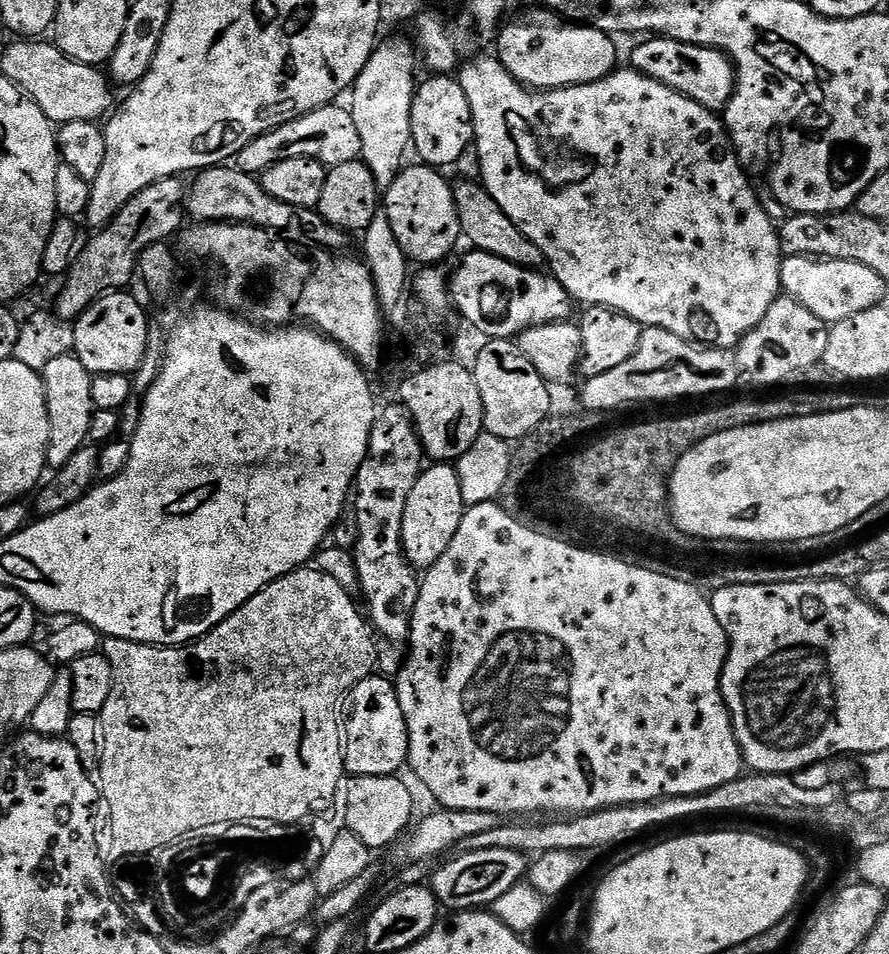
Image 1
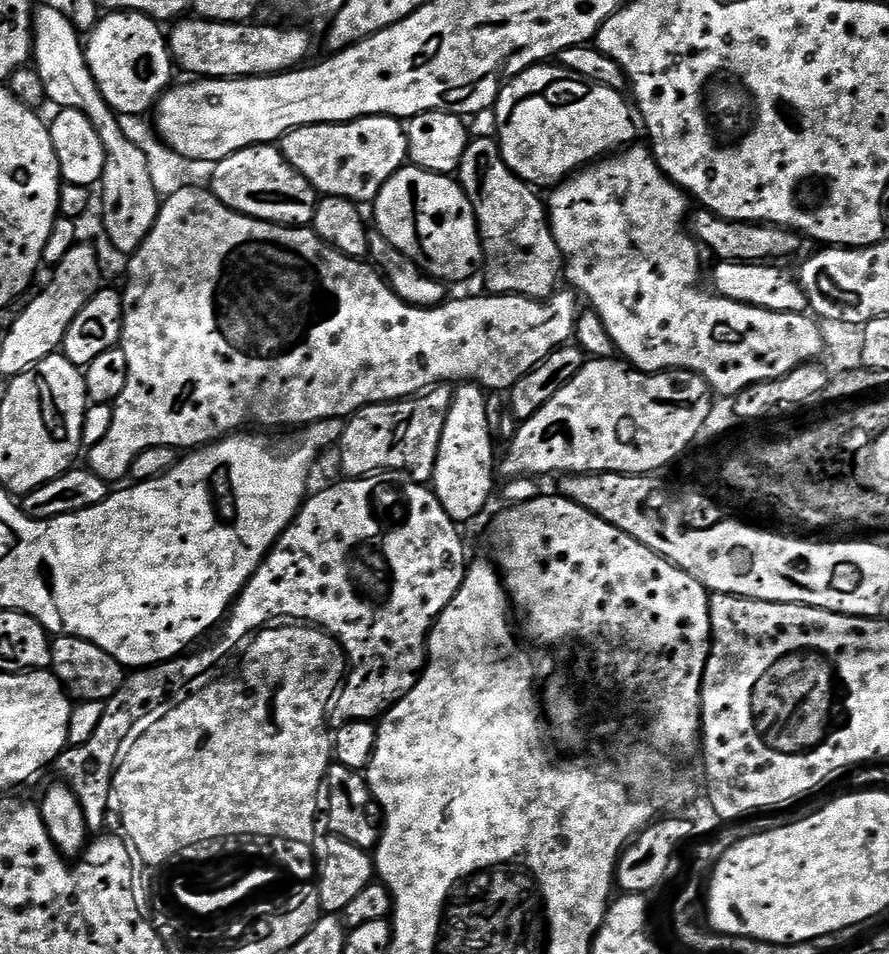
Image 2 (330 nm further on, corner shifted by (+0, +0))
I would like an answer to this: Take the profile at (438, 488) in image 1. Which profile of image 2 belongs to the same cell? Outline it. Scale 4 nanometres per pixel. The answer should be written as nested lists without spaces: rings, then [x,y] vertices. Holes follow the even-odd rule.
[[[461,383],[452,393],[446,426],[442,426],[442,442],[438,442],[438,458],[434,462],[430,487],[438,502],[442,502],[442,510],[460,526],[487,506],[492,483],[498,480],[498,452],[496,456],[492,449],[494,434],[490,431],[490,422],[486,422],[487,401],[485,389],[479,384]]]

